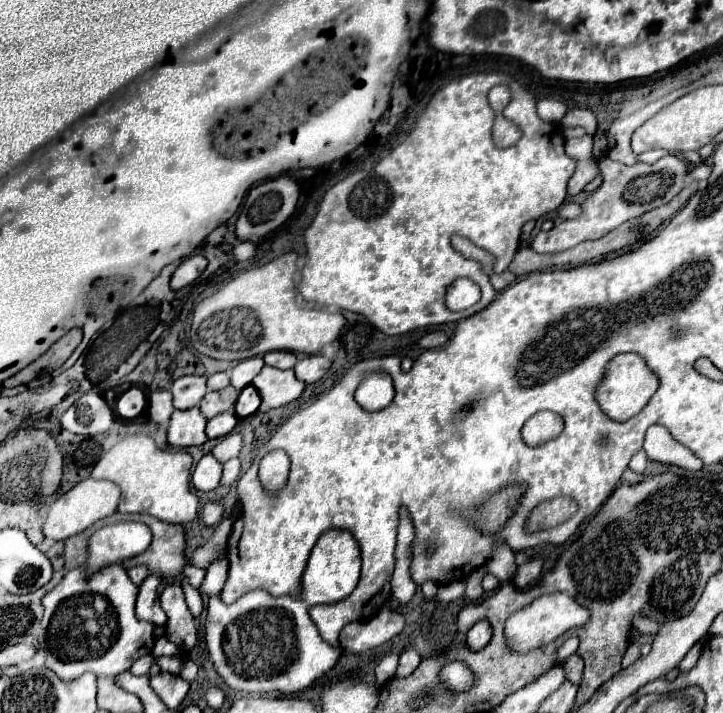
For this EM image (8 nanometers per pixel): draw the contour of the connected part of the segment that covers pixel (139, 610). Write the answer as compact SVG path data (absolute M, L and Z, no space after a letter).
M156 574L148 576L138 592L138 602L136 602L136 616L140 620L152 622L156 626L166 624L166 614L160 606L160 594L164 590L164 580Z

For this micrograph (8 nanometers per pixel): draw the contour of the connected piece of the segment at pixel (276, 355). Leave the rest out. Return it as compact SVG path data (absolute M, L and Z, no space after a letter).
M268 352L268 354L264 354L264 362L268 366L288 370L288 368L294 368L296 354L292 354L292 352Z

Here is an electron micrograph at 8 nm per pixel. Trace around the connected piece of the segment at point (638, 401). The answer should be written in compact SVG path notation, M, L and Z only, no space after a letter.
M618 354L606 370L606 378L598 388L598 404L600 408L616 422L626 422L632 416L636 416L646 404L648 400L654 396L654 392L658 390L658 382L656 376L648 370L648 366L644 364L644 360L638 354Z

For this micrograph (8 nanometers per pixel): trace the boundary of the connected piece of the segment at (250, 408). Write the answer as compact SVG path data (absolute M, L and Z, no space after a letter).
M246 386L242 392L240 392L240 398L236 400L236 416L238 418L246 418L250 414L254 414L260 406L260 396L256 394L256 388L254 386Z

